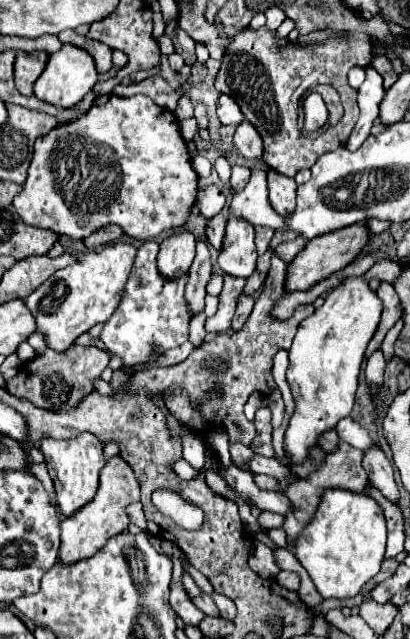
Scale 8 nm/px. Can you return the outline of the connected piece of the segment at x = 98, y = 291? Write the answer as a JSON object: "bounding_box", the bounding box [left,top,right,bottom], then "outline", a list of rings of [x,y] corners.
{"bounding_box":[25,243,137,353],"outline":[[[115,243],[85,255],[75,251],[71,253],[77,255],[79,261],[57,271],[25,299],[27,309],[35,317],[37,333],[41,333],[47,347],[57,353],[67,351],[81,333],[89,331],[97,323],[105,323],[105,319],[113,315],[113,307],[117,307],[117,299],[121,299],[121,291],[125,289],[125,279],[129,279],[137,249],[129,243]]]}

